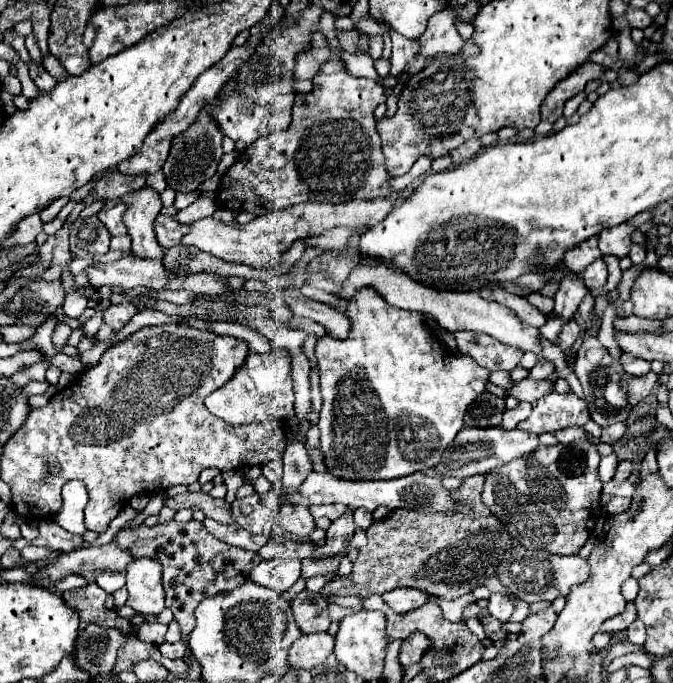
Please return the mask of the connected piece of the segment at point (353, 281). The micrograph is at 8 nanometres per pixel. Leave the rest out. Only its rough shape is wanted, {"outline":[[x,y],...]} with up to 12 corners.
{"outline":[[358,266],[342,298],[372,286],[396,308],[428,312],[540,356],[538,332],[478,292],[442,292],[390,266]]}

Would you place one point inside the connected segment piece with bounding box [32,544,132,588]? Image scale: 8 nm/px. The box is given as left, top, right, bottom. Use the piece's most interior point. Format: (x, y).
(110, 558)

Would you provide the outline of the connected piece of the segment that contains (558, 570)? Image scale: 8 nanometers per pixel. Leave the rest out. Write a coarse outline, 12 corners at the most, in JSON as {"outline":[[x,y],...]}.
{"outline":[[514,544],[496,578],[520,600],[552,602],[586,582],[580,556]]}

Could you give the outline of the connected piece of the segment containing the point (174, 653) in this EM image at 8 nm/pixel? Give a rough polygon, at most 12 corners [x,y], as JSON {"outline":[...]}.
{"outline":[[182,640],[160,644],[166,658],[184,658],[188,650]]}

